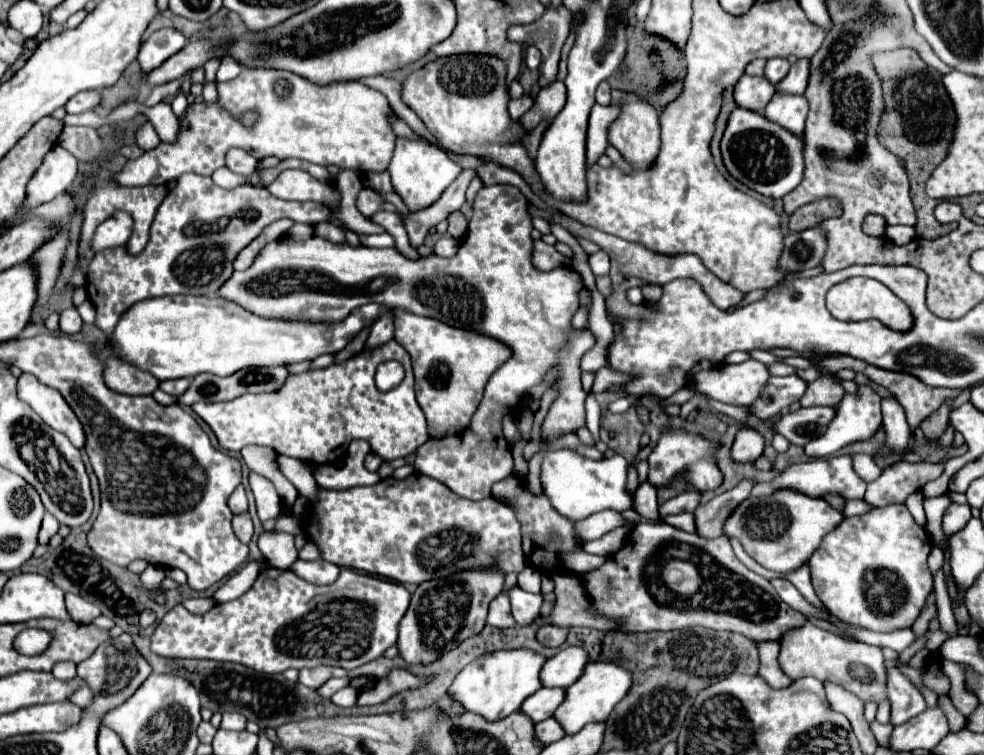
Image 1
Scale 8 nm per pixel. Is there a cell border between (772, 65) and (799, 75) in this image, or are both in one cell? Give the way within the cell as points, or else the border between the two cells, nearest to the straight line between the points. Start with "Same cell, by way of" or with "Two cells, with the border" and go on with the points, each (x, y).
Two cells, with the border (777, 87), (778, 82), (781, 82), (787, 76), (787, 73), (789, 73), (792, 65)

